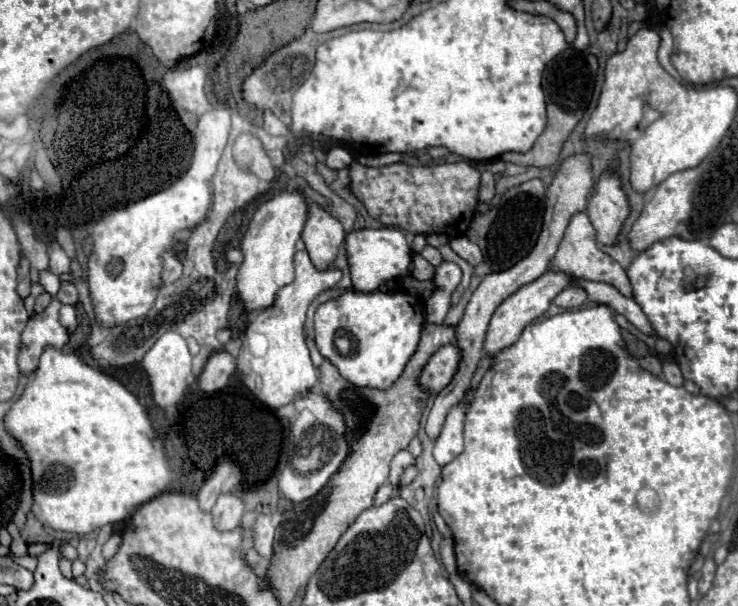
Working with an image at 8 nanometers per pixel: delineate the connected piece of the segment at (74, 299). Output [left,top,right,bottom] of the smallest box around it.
[58,283,80,305]

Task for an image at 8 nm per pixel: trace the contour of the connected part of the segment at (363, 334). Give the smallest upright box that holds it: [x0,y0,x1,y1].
[314,291,424,389]

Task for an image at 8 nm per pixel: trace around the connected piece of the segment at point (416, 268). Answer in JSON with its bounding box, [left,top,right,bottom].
[412,255,435,281]

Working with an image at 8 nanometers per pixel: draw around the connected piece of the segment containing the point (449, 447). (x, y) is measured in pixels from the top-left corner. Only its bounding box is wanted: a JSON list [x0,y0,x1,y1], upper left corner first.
[434,399,470,465]

